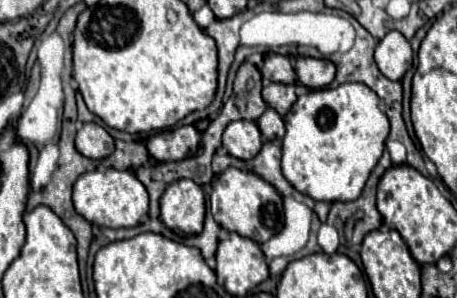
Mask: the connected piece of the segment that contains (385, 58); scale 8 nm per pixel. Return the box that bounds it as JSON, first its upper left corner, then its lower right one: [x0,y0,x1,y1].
[375,30,413,80]

